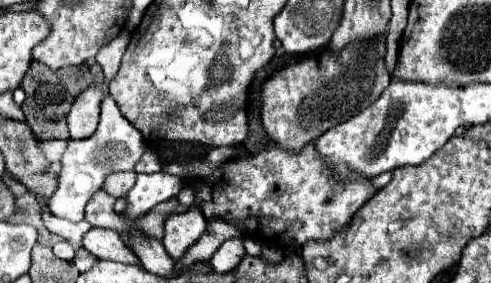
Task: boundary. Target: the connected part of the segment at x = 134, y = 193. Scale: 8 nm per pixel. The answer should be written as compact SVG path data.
M164 172L156 174L138 174L136 184L126 192L128 206L122 218L140 218L148 214L156 204L174 198L182 188L182 178L170 176Z

